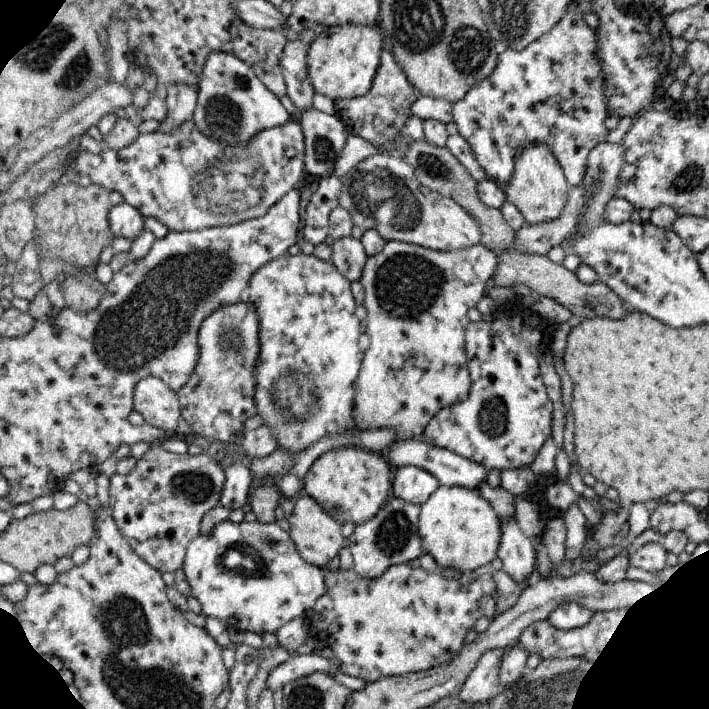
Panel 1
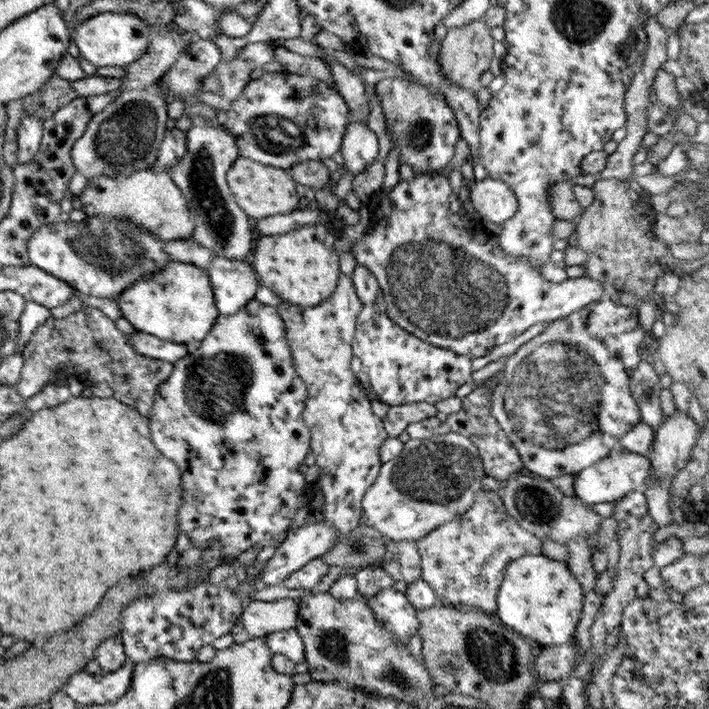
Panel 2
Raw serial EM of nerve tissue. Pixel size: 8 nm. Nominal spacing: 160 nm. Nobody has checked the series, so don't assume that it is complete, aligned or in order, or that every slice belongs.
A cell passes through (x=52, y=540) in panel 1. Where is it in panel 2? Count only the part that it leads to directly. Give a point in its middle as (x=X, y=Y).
(x=466, y=53)

